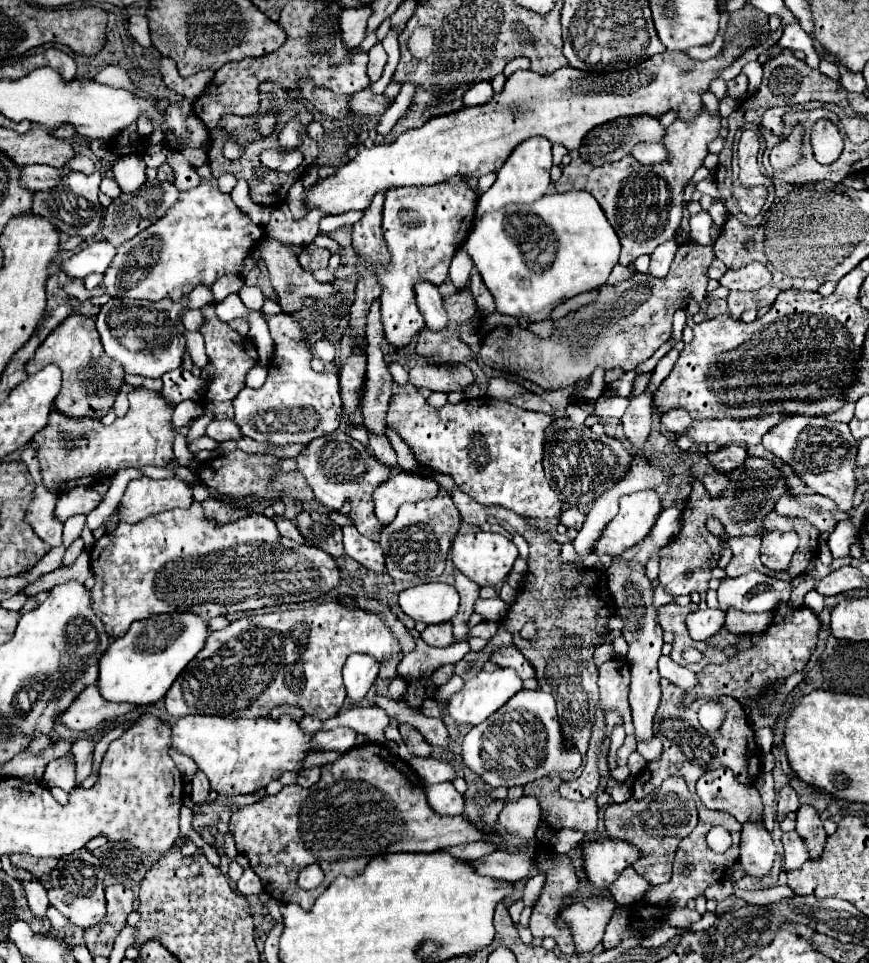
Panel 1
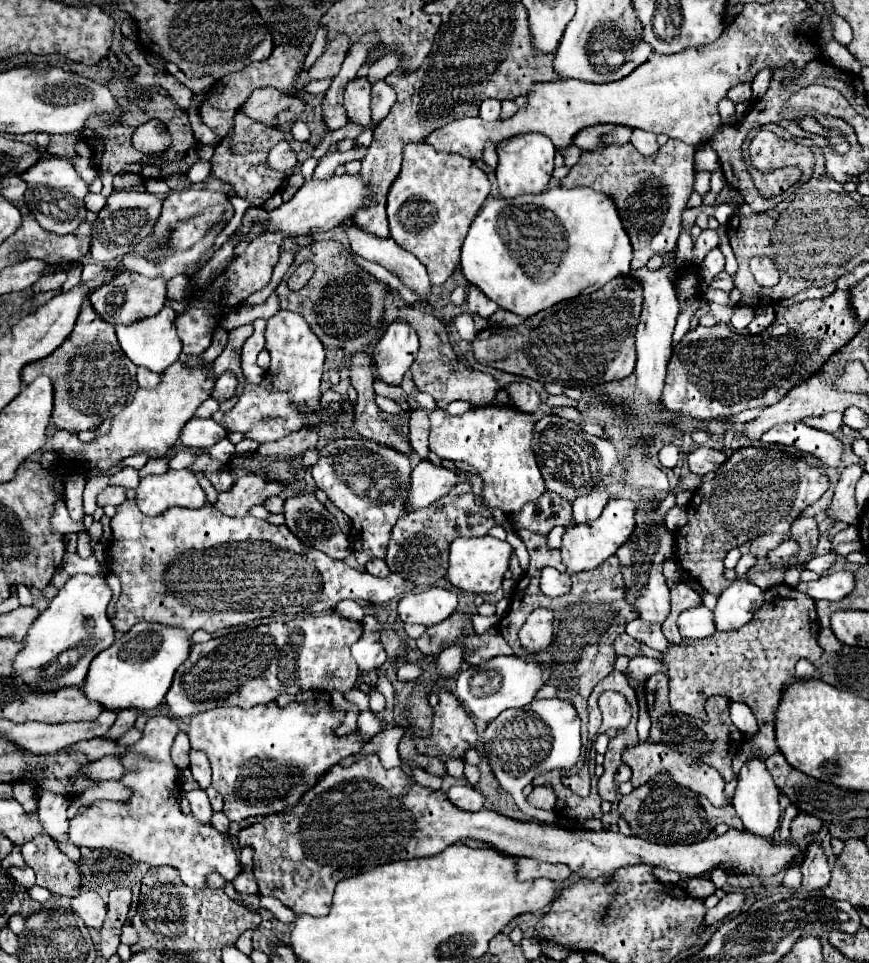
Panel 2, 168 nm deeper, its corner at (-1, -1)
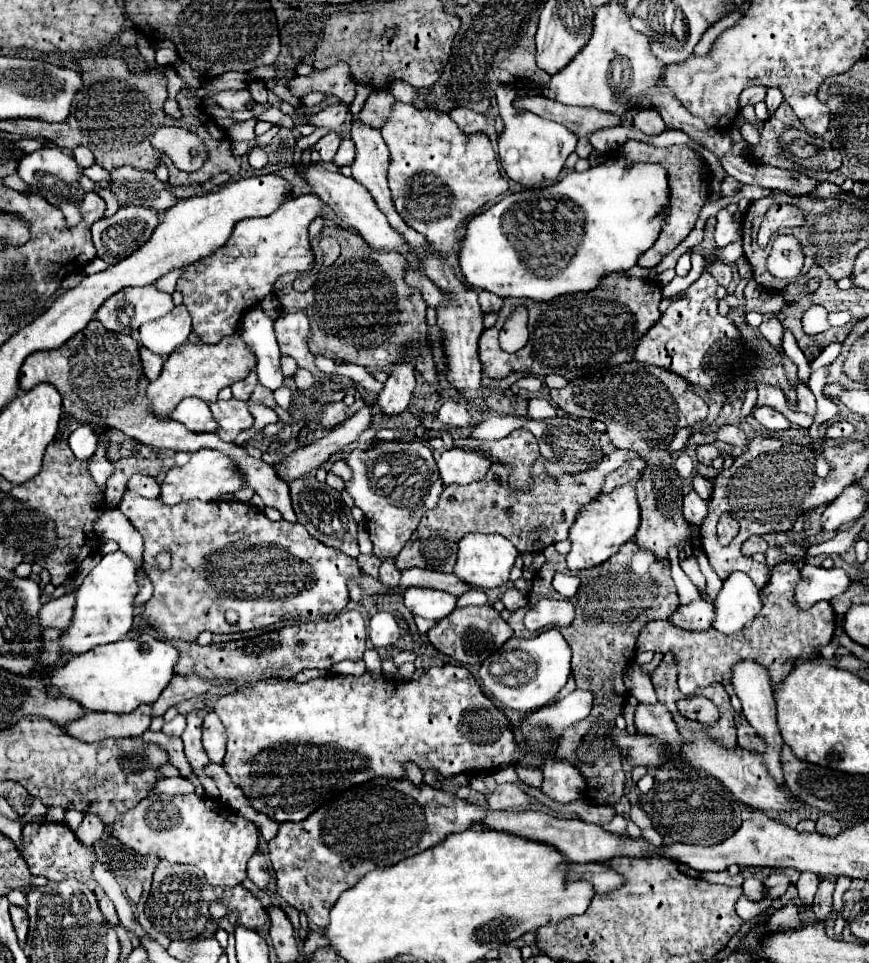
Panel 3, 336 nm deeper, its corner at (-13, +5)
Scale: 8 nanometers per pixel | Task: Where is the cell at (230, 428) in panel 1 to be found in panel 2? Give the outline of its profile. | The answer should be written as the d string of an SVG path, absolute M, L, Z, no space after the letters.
M193 418L183 426L179 440L183 446L189 446L189 448L211 448L223 436L227 436L227 432L215 420Z

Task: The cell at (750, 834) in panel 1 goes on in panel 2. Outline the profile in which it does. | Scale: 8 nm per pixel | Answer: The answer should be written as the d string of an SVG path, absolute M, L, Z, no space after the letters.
M751 758L743 764L741 774L739 774L739 784L735 790L735 798L733 798L733 808L737 810L737 816L743 820L745 830L753 832L755 836L763 836L763 838L773 838L777 826L779 826L779 788L775 786L767 766L763 760Z

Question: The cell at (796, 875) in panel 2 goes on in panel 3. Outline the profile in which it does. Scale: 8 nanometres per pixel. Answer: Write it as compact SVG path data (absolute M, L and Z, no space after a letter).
M801 874L795 886L797 886L797 892L799 892L801 904L811 906L811 904L813 904L815 890L817 890L817 886L819 886L819 876L817 876L817 874Z

